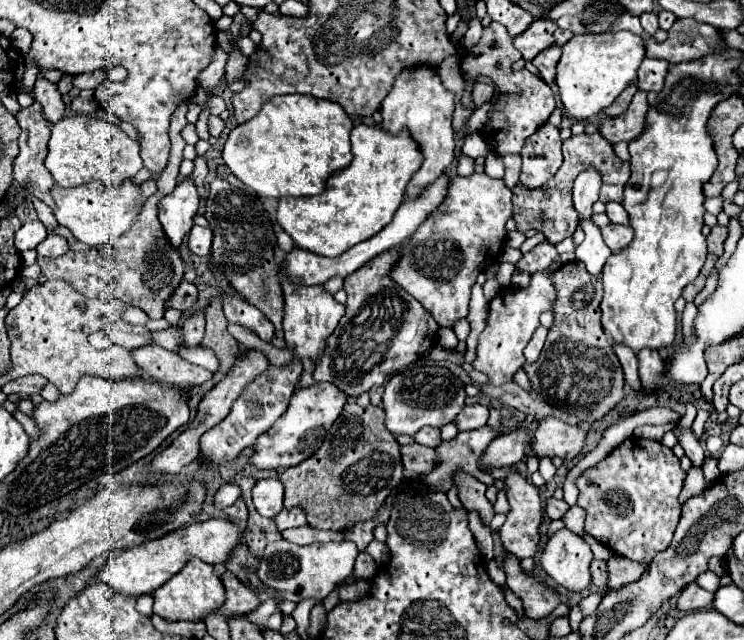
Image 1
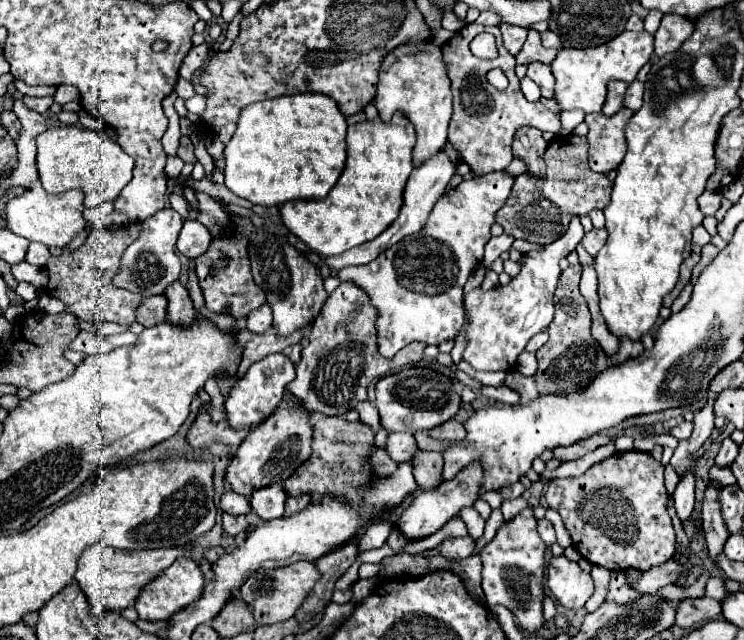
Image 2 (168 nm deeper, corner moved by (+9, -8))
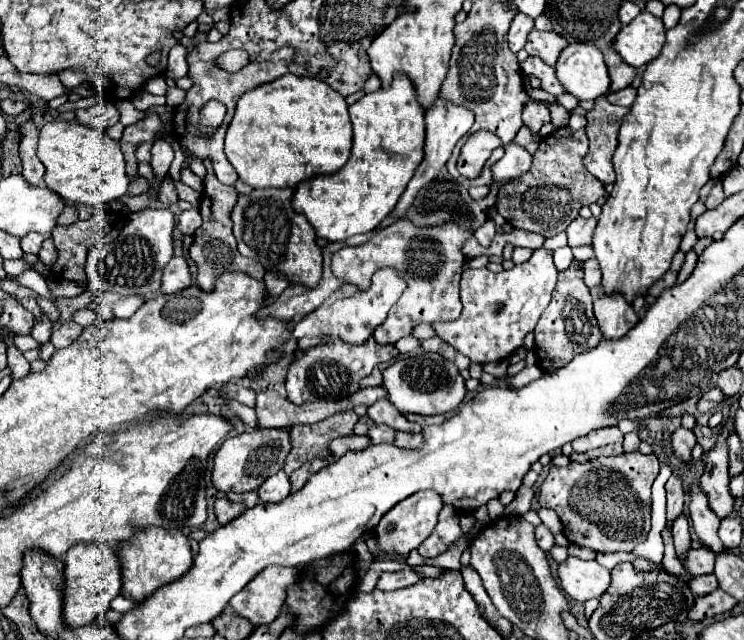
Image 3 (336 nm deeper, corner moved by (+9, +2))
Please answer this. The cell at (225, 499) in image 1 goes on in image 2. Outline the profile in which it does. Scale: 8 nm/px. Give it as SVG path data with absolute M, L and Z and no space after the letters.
M227 490L227 492L221 496L219 508L221 508L225 514L231 514L231 516L241 516L241 514L249 514L249 512L251 512L249 502L247 502L243 496L235 494L233 490Z

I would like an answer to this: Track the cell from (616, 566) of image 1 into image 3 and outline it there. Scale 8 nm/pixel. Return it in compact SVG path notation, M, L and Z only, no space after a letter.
M699 546L697 550L695 548L689 550L689 560L685 562L685 568L689 568L689 572L693 572L693 576L711 574L713 566L715 566L715 554L709 548Z

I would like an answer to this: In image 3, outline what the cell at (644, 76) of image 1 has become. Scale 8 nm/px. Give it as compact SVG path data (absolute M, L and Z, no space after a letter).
M623 88L623 90L617 90L617 92L607 92L605 98L611 102L611 104L617 104L617 106L631 106L633 100L637 96L637 90L635 88Z

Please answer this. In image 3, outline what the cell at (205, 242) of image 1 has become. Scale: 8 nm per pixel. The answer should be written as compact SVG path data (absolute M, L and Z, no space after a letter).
M191 208L187 212L181 212L179 222L177 222L177 228L181 230L181 234L193 236L199 226L201 226L201 214L199 214L197 208Z

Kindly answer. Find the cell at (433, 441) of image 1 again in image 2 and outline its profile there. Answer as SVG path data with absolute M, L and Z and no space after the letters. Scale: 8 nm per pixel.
M405 432L389 434L389 440L387 440L387 448L385 450L391 454L393 460L407 462L417 452L417 440L413 438L413 434L405 434Z

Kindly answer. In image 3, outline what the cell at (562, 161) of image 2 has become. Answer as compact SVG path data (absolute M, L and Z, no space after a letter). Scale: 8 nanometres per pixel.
M569 126L557 128L553 134L541 140L537 152L533 154L533 164L529 172L499 190L495 208L513 228L535 232L545 238L565 232L571 220L579 216L579 210L583 206L589 206L605 196L605 188L601 186L601 182L583 166L585 154L585 130L575 132Z

